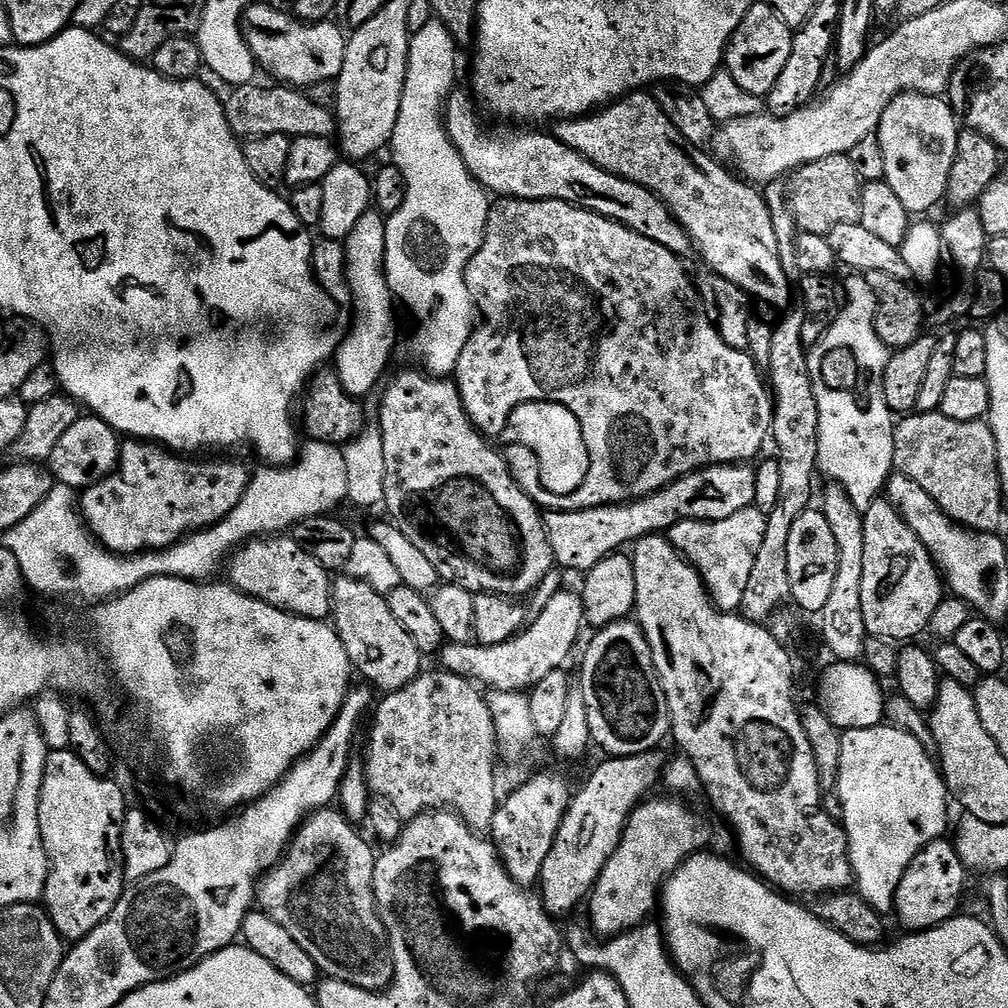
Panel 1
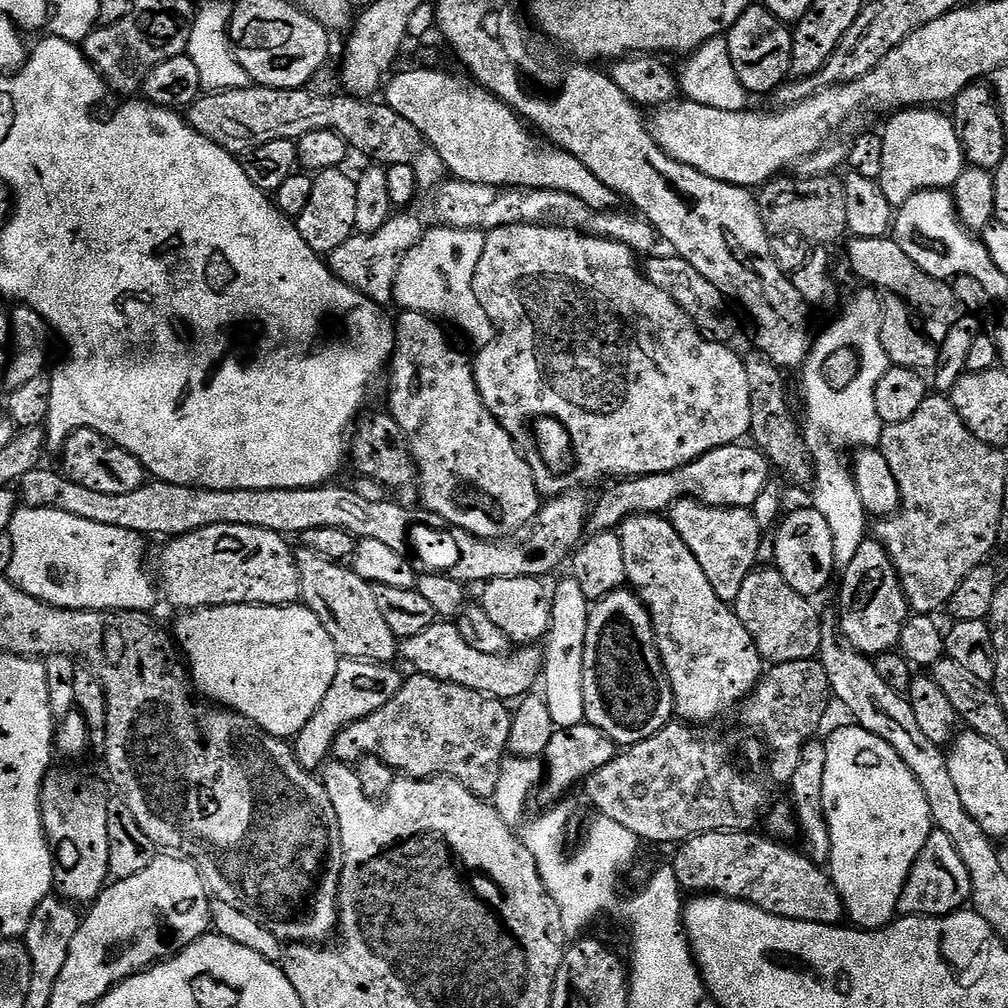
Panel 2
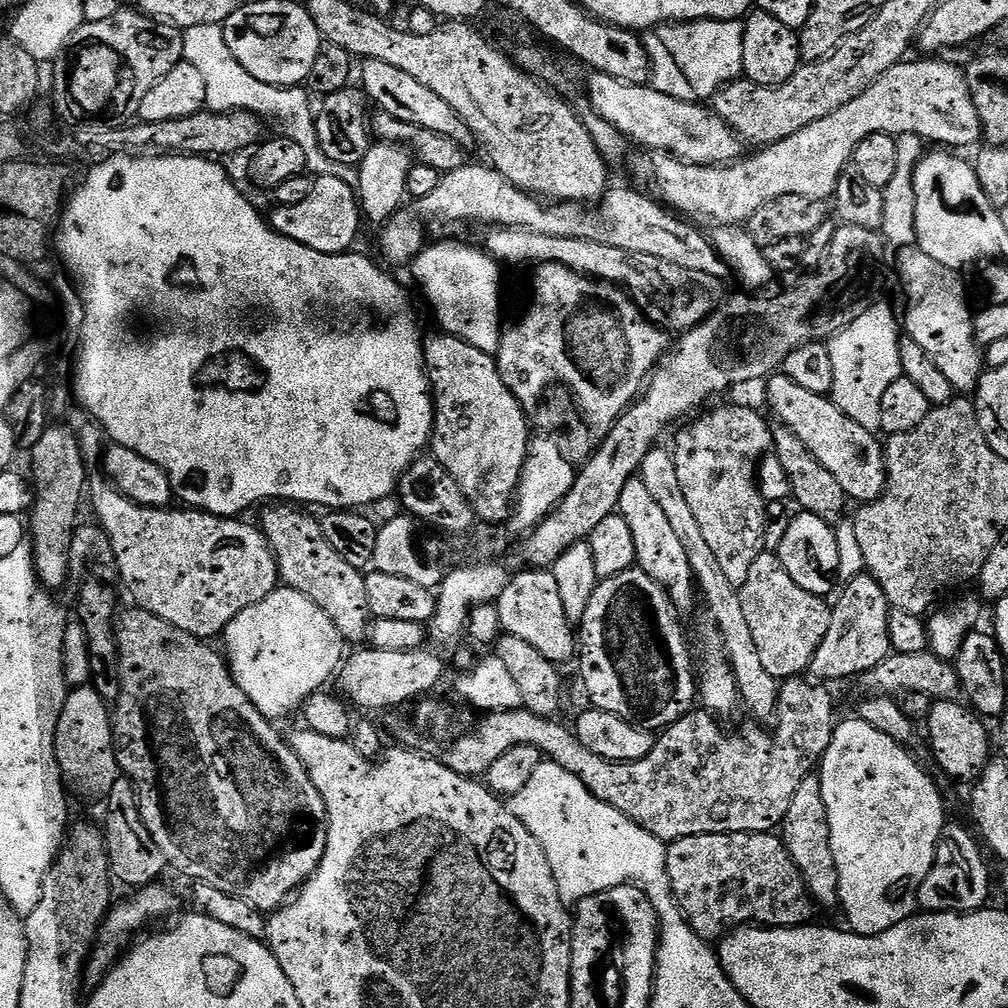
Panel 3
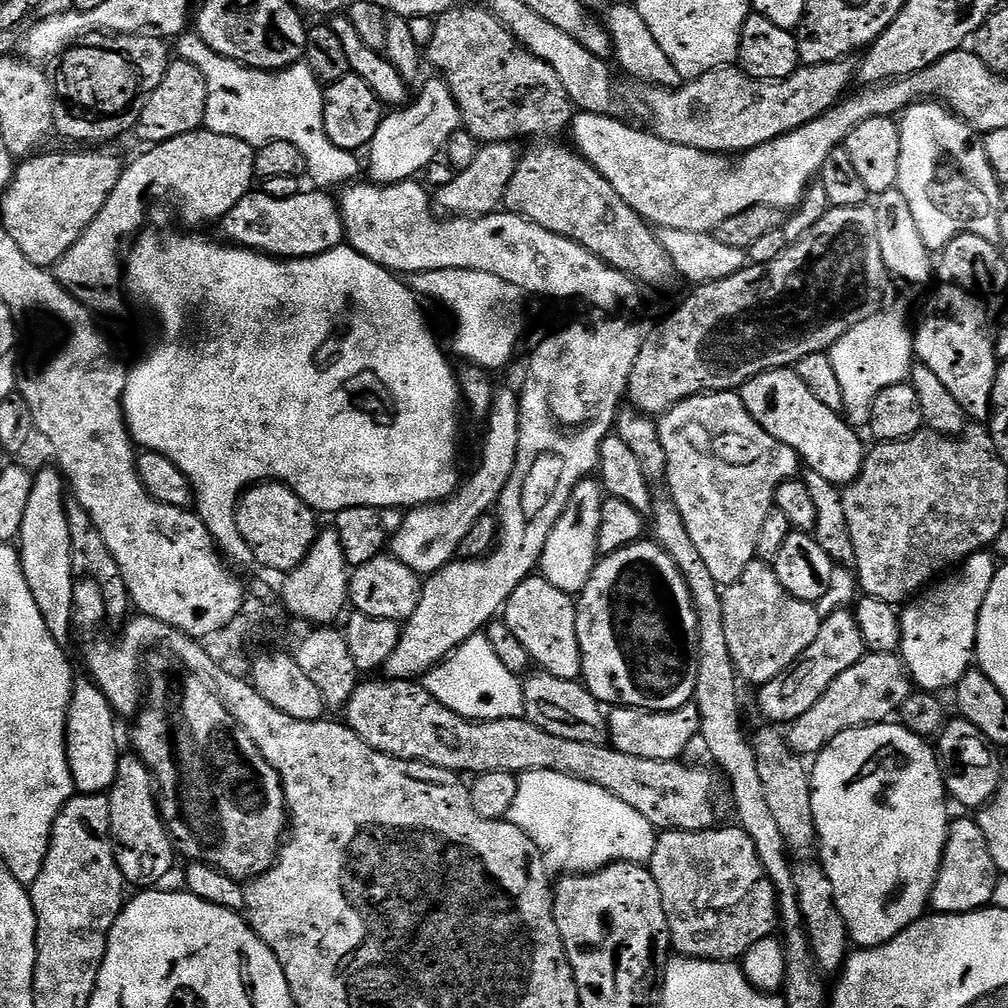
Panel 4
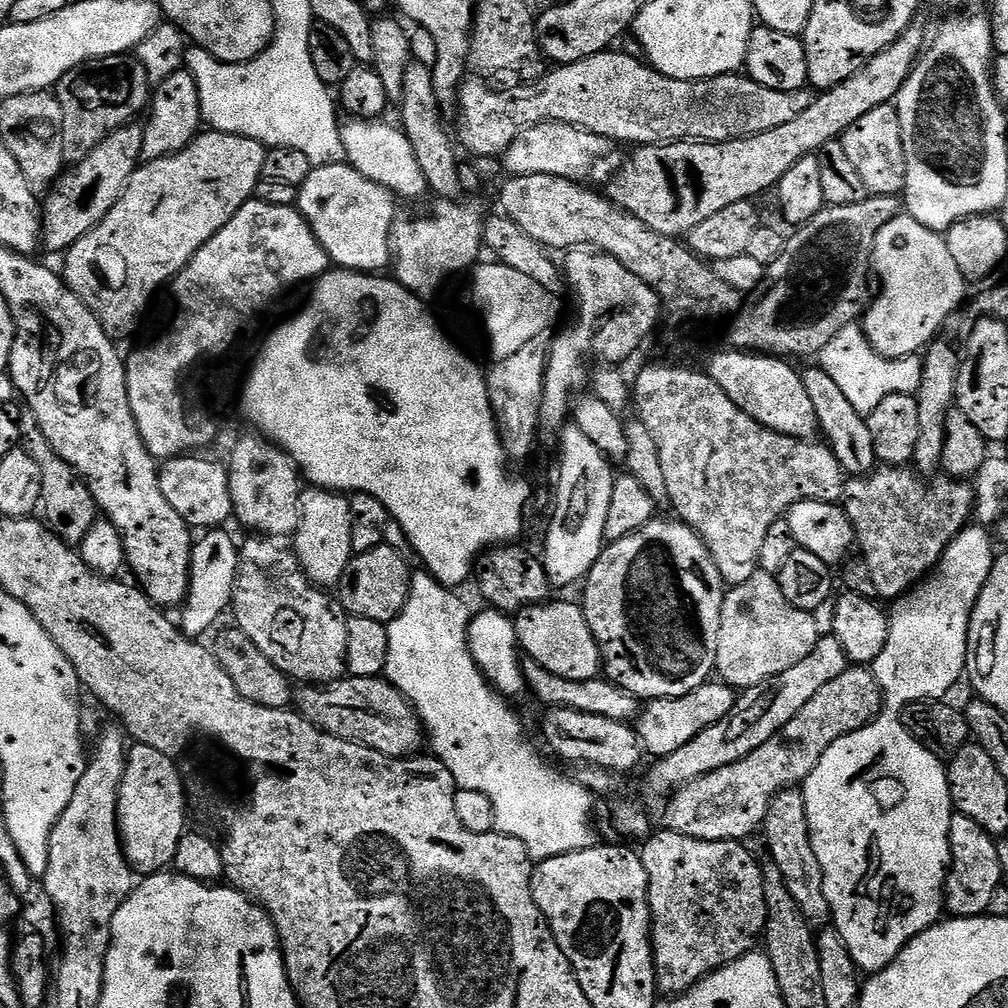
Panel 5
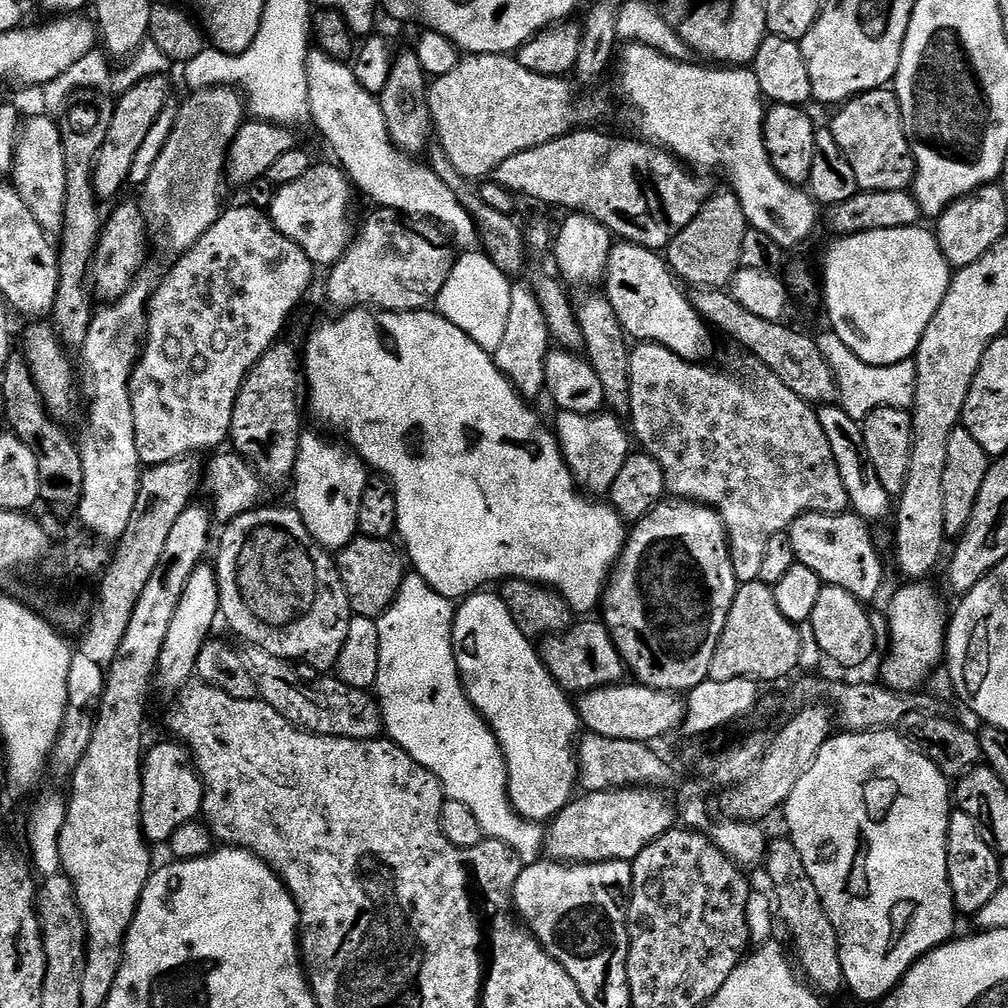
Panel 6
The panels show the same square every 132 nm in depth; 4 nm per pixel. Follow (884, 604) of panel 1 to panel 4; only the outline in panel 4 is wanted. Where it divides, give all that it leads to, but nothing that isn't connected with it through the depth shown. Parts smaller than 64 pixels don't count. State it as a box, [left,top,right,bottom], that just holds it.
[759,608,866,726]

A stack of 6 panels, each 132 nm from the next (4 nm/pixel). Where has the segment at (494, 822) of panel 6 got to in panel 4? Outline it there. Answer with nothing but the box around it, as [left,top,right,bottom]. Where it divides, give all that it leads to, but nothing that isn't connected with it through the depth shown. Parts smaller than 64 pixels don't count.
[422,634,658,874]

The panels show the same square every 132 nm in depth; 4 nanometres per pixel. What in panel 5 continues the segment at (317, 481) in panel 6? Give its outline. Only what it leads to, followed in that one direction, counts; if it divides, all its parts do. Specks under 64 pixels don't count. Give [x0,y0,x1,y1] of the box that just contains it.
[294,487,354,590]

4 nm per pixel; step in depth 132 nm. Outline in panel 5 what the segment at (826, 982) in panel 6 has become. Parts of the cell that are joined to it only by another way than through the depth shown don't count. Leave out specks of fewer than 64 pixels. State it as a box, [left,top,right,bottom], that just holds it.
[762,790,832,930]

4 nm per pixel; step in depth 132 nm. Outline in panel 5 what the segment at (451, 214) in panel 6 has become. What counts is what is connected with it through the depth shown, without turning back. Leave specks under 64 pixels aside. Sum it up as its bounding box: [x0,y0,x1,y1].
[340,118,428,198]

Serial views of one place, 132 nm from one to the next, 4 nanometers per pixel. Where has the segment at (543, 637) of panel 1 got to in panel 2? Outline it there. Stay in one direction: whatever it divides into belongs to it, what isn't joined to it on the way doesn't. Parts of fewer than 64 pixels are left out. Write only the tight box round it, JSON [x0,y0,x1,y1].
[398,622,545,702]

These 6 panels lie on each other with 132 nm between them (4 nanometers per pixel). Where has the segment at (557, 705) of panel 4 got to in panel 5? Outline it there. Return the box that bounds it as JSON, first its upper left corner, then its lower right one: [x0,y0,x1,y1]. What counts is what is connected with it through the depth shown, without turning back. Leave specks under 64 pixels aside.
[544,708,642,774]

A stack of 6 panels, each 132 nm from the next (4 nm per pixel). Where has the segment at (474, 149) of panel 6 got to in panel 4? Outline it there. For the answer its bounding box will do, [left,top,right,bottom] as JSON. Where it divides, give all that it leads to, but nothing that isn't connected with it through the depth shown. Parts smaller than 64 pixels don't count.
[644,58,854,154]

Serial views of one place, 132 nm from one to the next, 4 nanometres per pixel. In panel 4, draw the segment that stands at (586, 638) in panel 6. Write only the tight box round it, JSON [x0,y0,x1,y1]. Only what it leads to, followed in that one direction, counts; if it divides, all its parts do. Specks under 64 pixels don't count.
[502,574,582,680]

